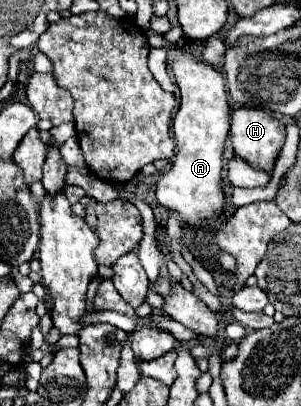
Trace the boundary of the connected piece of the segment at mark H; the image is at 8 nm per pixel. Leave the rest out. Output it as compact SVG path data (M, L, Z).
M235 107L231 111L231 141L233 141L235 153L243 157L249 165L271 171L285 143L285 125L267 111L251 109L251 107Z

